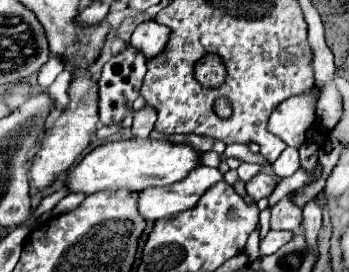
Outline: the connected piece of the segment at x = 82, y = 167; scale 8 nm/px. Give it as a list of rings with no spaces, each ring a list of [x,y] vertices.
[[[132,138],[120,142],[106,142],[94,148],[80,164],[68,174],[68,184],[72,192],[98,192],[98,190],[116,190],[132,188],[142,192],[152,186],[168,186],[178,180],[184,180],[194,168],[200,166],[200,152],[188,144],[172,144],[168,140],[152,138]]]

